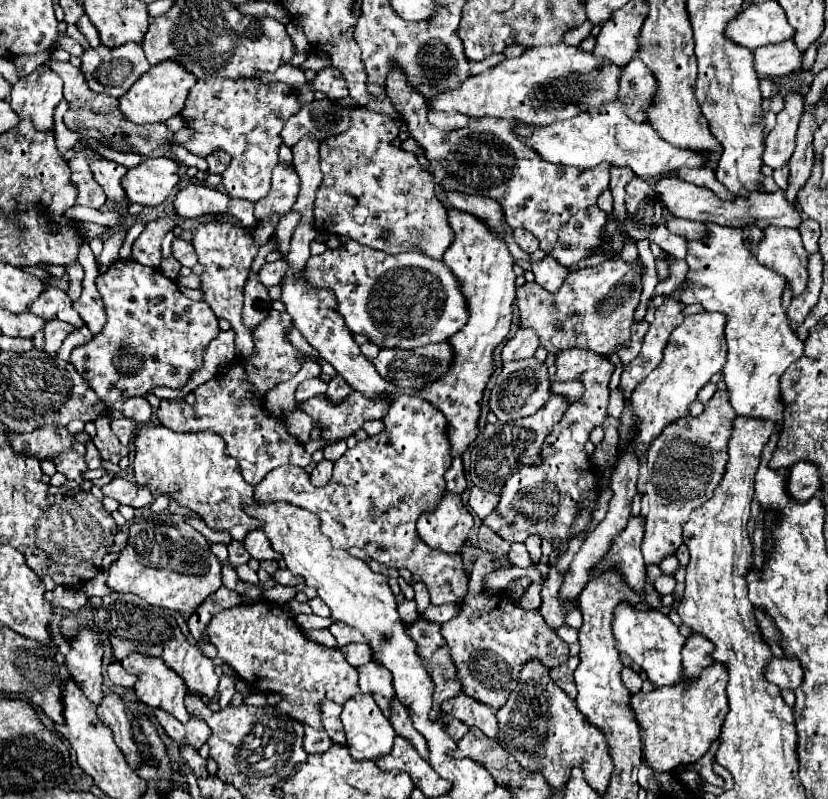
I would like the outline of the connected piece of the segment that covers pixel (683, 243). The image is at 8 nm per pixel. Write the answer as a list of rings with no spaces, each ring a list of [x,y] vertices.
[[[657,226],[651,234],[651,240],[663,248],[665,252],[669,252],[673,258],[685,258],[687,254],[687,240],[681,238],[681,236],[675,236],[671,234],[665,226]]]

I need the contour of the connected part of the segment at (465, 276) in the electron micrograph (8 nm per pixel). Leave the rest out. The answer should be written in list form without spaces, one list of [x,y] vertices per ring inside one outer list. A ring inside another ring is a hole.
[[[449,210],[449,224],[455,232],[455,240],[453,244],[447,248],[443,262],[445,266],[455,274],[461,292],[465,296],[467,302],[467,324],[453,334],[453,338],[449,340],[449,344],[453,346],[453,366],[441,376],[437,378],[437,382],[431,382],[429,386],[421,388],[421,392],[417,394],[419,398],[431,402],[433,406],[437,406],[437,410],[443,412],[443,416],[447,418],[447,438],[451,444],[451,456],[463,456],[463,452],[467,450],[467,446],[477,438],[479,430],[477,430],[477,422],[481,416],[481,400],[483,400],[483,390],[487,386],[489,376],[493,374],[493,350],[507,338],[509,330],[511,330],[511,318],[513,318],[513,300],[515,300],[515,272],[513,272],[513,256],[507,250],[507,244],[495,236],[493,232],[489,232],[489,228],[475,216],[455,210]]]

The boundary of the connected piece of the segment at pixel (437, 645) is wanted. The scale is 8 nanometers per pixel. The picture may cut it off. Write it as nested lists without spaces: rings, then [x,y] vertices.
[[[413,622],[407,626],[409,636],[413,642],[417,642],[417,654],[421,654],[421,660],[425,662],[425,668],[429,670],[429,676],[433,678],[433,722],[441,718],[441,702],[455,698],[461,692],[461,680],[457,678],[457,668],[453,666],[449,646],[445,646],[445,640],[439,632],[439,624],[433,622]]]

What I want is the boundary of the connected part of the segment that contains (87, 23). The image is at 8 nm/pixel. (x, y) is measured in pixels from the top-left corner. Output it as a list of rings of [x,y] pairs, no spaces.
[[[83,14],[83,16],[77,20],[77,28],[79,28],[79,32],[89,40],[89,46],[91,46],[91,48],[95,48],[95,46],[101,44],[99,32],[97,32],[97,28],[91,24],[91,20],[87,18],[87,14]]]

